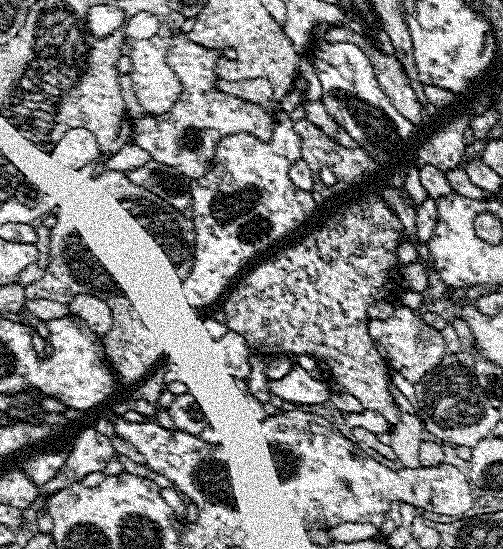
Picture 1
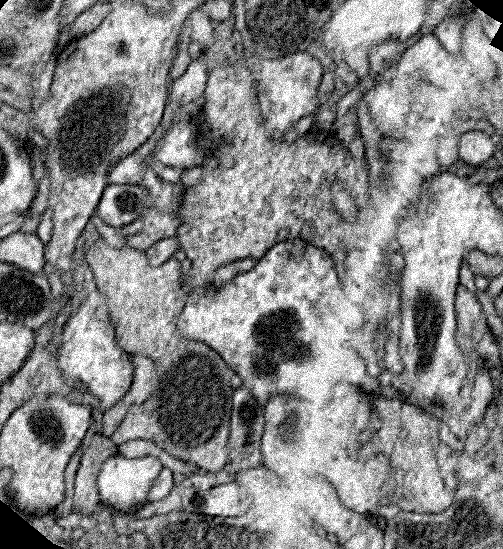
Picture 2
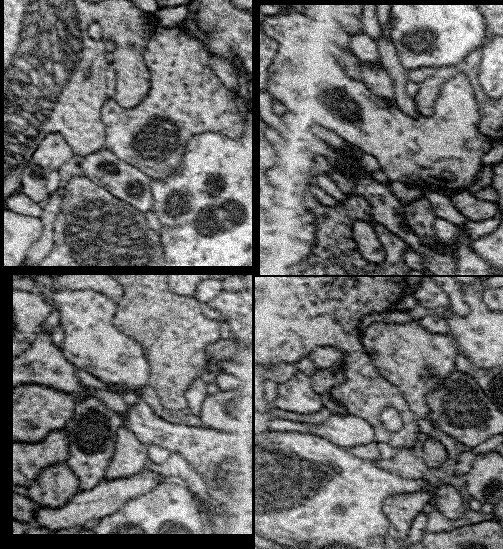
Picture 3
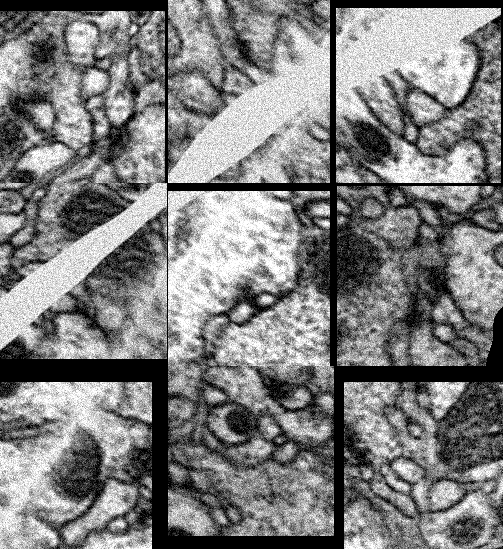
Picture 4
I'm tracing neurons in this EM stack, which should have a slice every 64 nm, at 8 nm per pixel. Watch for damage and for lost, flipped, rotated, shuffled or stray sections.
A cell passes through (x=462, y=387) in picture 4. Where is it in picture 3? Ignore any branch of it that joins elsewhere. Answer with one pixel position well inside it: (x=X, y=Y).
(x=417, y=362)

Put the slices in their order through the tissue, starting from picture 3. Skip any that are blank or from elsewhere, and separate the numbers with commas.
3, 2, 1, 4

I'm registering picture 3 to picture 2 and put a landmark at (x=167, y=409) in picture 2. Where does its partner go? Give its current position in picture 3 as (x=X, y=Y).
(x=88, y=252)

